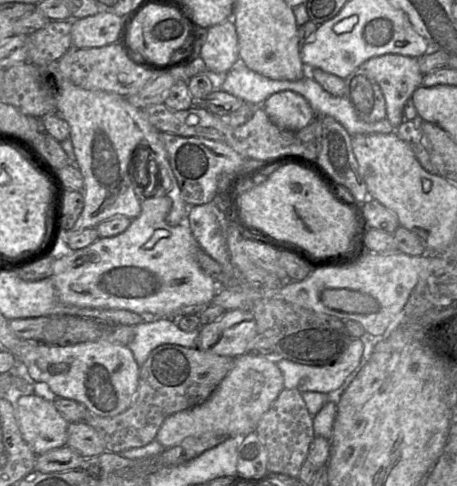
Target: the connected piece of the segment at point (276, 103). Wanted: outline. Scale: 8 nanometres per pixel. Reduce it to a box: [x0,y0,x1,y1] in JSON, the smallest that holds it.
[261,91,315,131]

